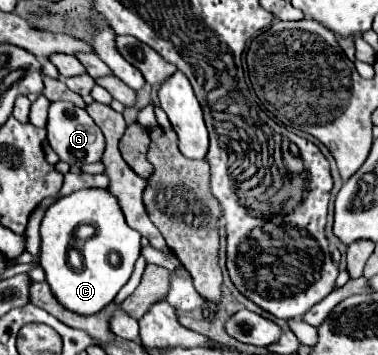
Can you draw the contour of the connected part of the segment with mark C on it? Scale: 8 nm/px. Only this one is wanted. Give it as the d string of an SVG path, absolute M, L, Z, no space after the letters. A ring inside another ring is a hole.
M79 189L71 195L59 197L43 215L41 221L41 257L39 263L47 275L47 283L53 295L65 309L71 309L79 315L91 315L103 309L109 301L115 299L119 289L127 283L133 273L133 265L141 251L141 235L133 231L127 223L123 213L119 211L117 197L107 189ZM81 223L93 225L97 231L87 241L75 241L73 233L75 227ZM69 249L79 249L83 255L83 269L77 271L67 261ZM109 253L117 253L121 257L119 267L109 263Z

